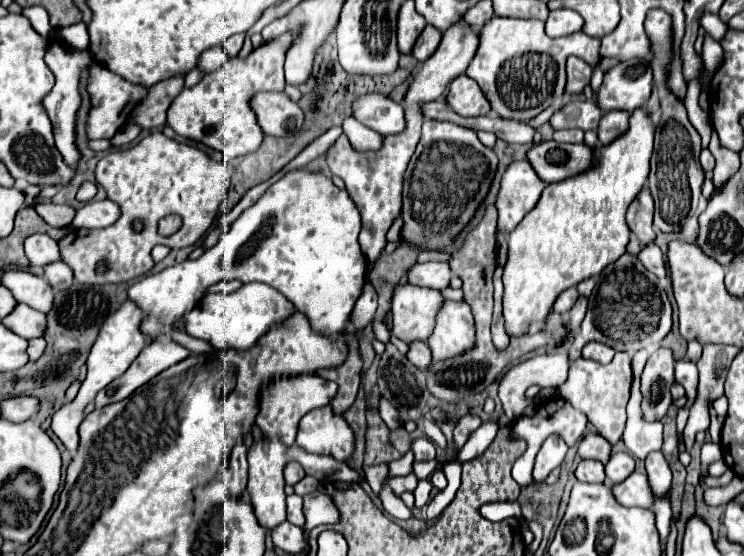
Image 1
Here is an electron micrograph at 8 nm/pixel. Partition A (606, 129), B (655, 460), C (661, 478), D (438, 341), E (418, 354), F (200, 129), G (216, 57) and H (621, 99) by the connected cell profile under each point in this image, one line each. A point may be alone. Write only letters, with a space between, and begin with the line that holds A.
A
B C
D
E
F
G
H

